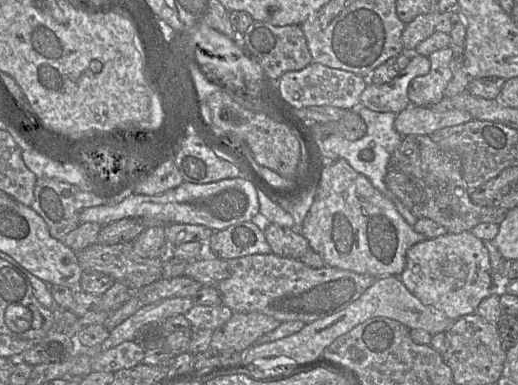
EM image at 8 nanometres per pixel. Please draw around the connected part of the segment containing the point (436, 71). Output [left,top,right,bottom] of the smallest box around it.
[408,46,453,106]

